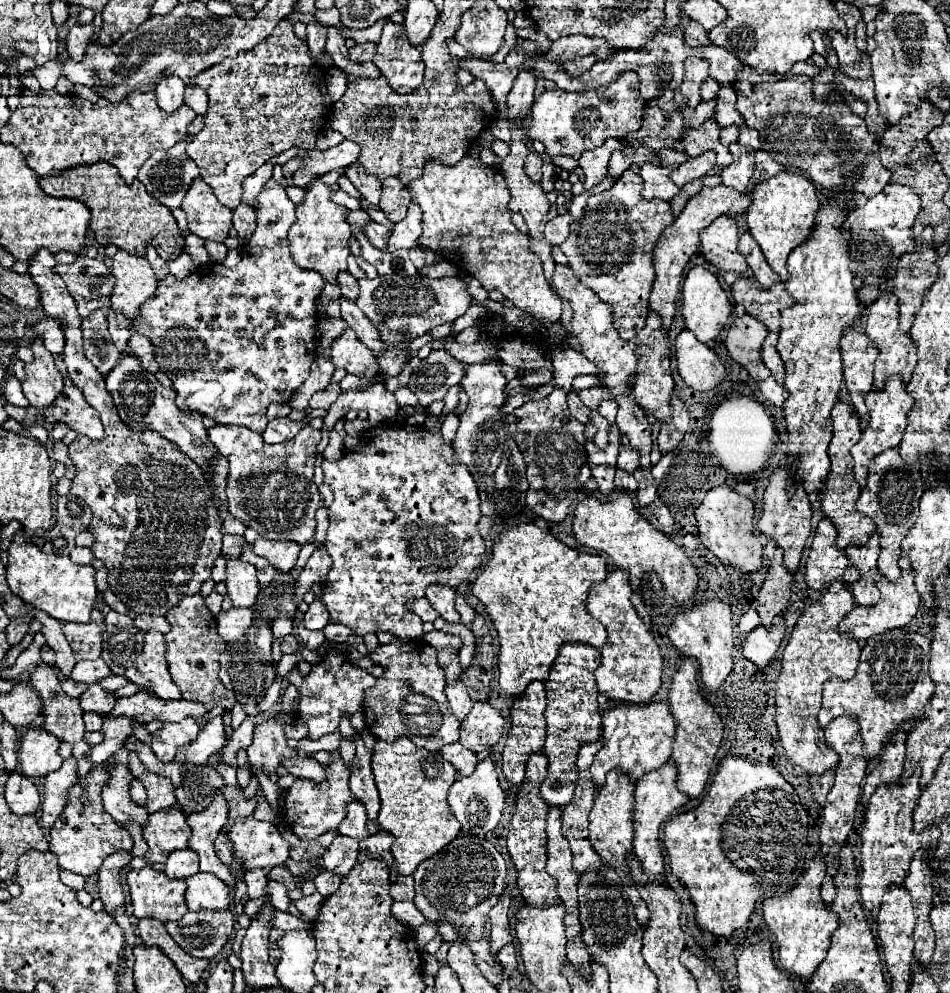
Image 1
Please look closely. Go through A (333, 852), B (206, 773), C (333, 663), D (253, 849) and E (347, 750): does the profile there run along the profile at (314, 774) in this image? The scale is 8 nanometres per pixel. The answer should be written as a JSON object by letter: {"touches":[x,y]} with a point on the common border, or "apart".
{"A":"apart","B":"apart","C":"apart","D":"apart","E":"apart"}

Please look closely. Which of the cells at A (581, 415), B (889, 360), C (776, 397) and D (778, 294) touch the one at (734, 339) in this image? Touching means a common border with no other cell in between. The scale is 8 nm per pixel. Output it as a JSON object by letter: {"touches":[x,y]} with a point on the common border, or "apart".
{"A":"apart","B":"apart","C":{"touches":[764,379]},"D":{"touches":[758,320]}}

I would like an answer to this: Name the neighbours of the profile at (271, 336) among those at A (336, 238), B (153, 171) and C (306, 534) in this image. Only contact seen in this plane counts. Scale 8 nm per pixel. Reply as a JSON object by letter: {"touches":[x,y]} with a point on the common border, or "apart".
{"A":{"touches":[292,255]},"B":"apart","C":{"touches":[240,426]}}

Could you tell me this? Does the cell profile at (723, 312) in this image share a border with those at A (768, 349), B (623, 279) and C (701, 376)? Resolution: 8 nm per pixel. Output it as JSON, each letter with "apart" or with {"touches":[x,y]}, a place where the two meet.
{"A":"apart","B":"apart","C":{"touches":[694,335]}}

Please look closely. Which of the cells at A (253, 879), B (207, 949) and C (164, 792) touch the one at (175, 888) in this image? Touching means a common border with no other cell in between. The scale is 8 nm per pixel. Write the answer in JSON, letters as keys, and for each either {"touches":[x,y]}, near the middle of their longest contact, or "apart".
{"A":"apart","B":{"touches":[177,919]},"C":"apart"}

